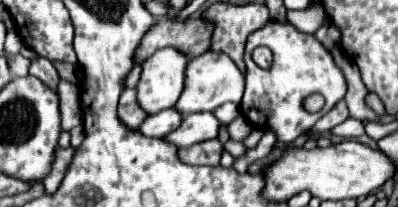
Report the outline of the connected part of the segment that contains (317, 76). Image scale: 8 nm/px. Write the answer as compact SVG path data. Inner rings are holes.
M270 20L264 28L256 30L248 38L244 62L248 72L246 72L246 92L240 102L240 108L252 124L274 130L278 142L282 144L292 144L300 134L310 130L346 94L346 80L340 68L334 64L330 52L312 34L302 34L292 24L280 24ZM256 46L266 46L272 50L274 60L268 70L262 70L260 66L254 64L252 50ZM314 92L320 92L326 104L320 112L308 114L302 108L302 100Z

